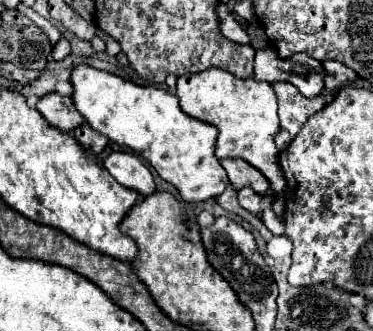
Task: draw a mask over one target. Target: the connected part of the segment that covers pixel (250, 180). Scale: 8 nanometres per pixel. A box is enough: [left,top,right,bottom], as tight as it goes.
[220,159,270,195]

